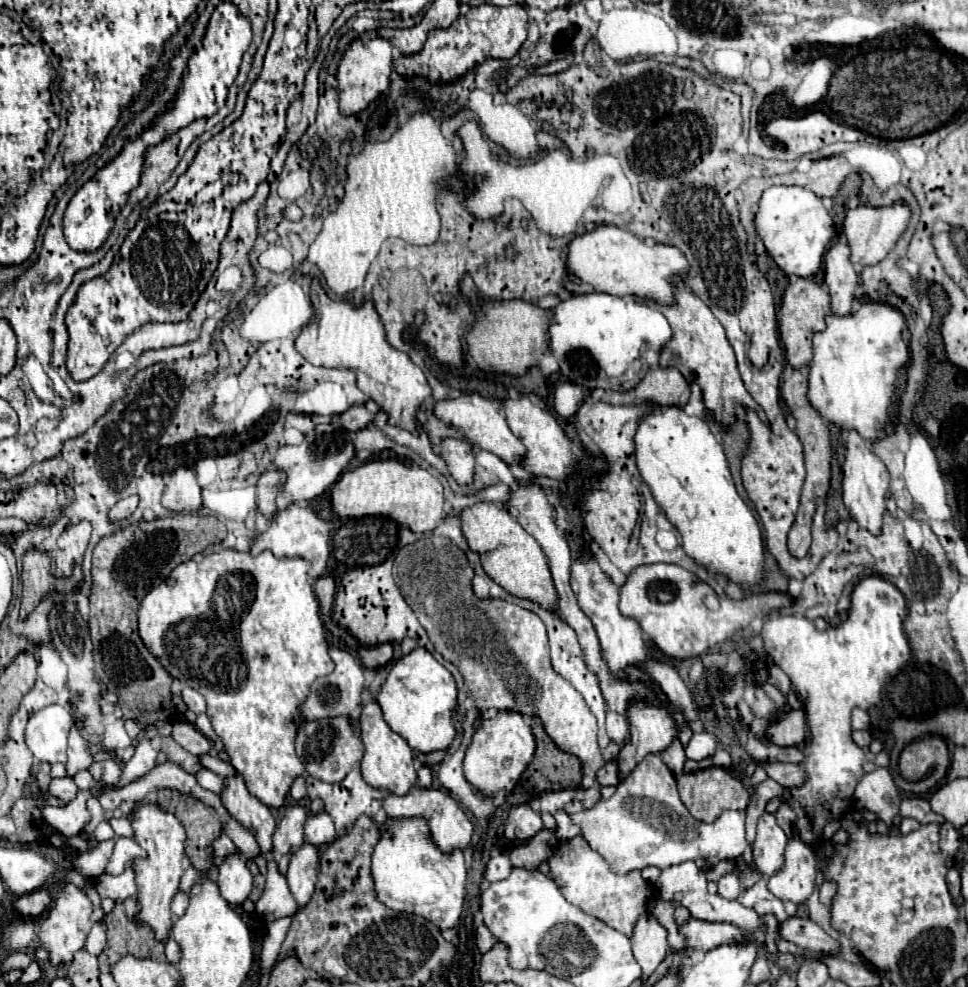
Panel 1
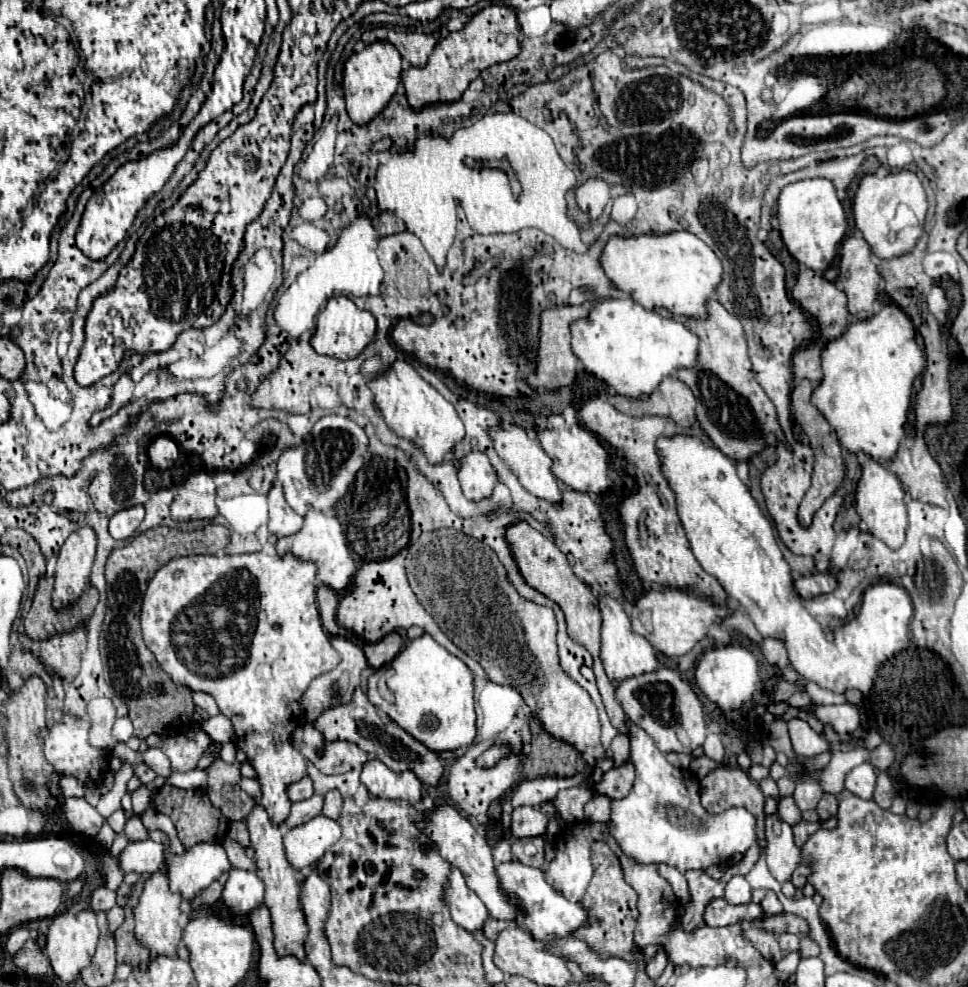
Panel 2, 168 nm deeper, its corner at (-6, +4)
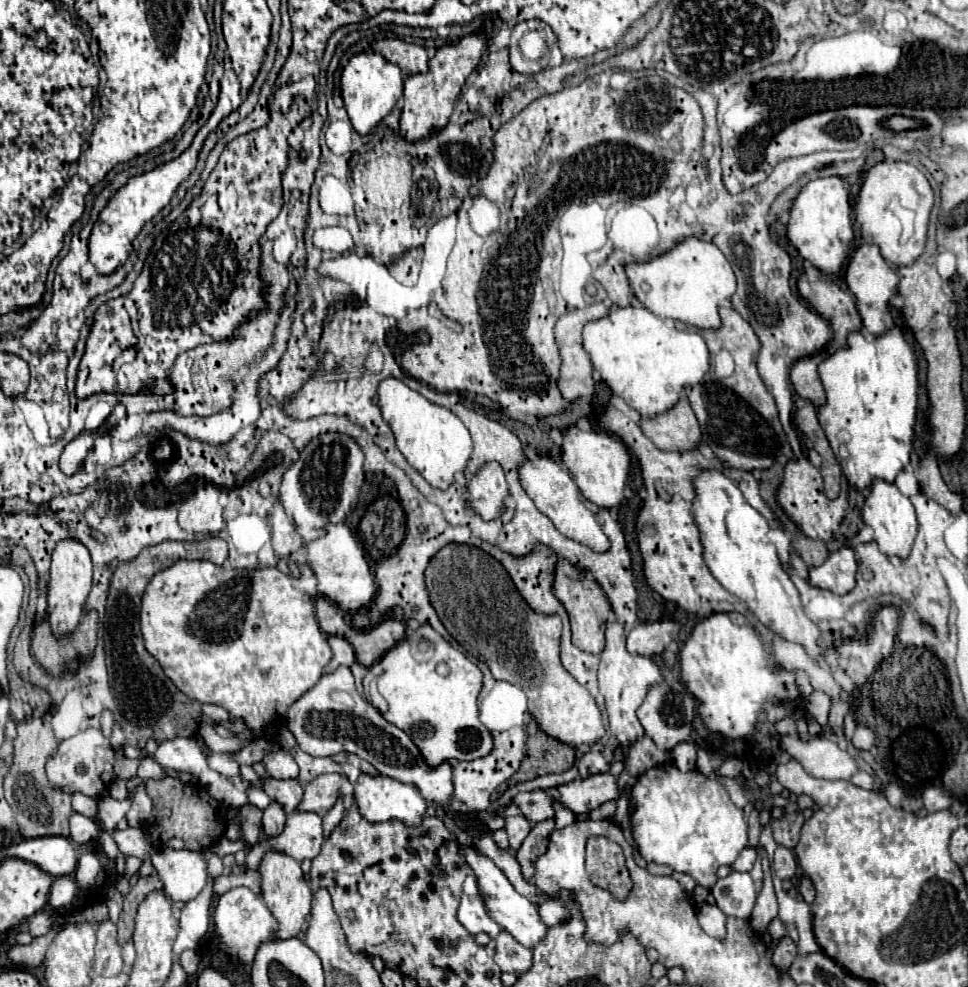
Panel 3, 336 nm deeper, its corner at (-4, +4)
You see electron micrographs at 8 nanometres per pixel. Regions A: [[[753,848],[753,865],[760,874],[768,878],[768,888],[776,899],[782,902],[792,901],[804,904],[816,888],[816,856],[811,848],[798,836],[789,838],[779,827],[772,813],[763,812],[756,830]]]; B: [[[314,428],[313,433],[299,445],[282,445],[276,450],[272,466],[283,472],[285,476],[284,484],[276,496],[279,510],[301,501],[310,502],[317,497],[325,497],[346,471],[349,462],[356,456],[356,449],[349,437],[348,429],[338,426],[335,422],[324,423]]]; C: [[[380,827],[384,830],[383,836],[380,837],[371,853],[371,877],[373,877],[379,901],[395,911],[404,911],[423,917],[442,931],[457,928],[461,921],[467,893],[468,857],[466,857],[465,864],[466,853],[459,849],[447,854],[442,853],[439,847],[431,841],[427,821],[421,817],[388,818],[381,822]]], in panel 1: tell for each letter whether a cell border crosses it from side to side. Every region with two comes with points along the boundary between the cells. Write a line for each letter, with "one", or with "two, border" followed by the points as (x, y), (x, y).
A: two, border (790, 838), (784, 849), (782, 866), (768, 878)
B: one
C: one

